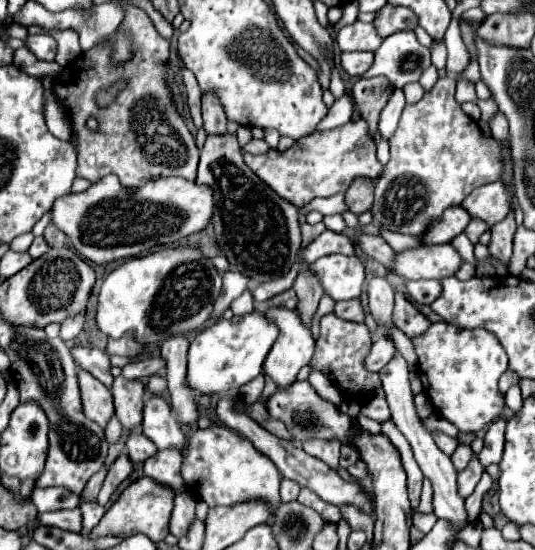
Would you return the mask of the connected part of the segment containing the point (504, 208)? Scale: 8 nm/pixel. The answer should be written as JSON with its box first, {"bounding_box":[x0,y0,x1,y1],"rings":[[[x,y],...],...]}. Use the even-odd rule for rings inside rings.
{"bounding_box":[461,182,509,226],"rings":[[[491,182],[487,186],[479,186],[479,190],[473,190],[463,202],[461,206],[469,212],[471,218],[479,218],[483,220],[487,226],[495,226],[497,222],[501,222],[509,210],[509,188],[505,186],[505,182]]]}

